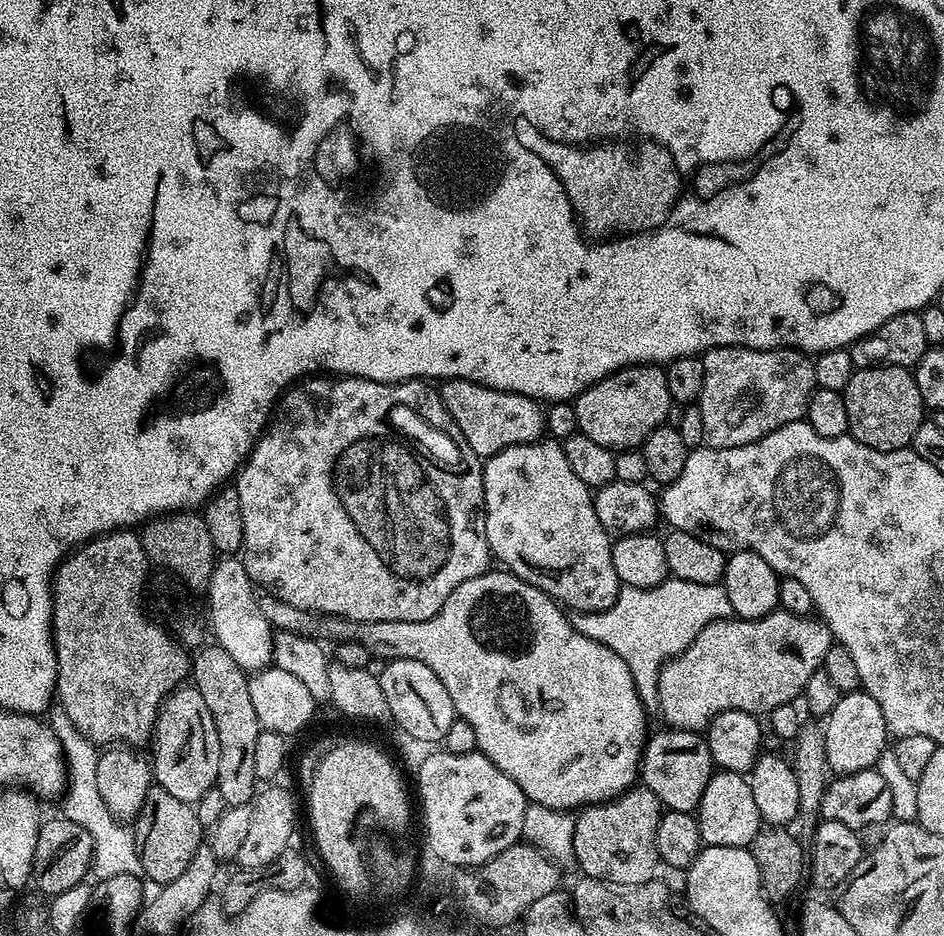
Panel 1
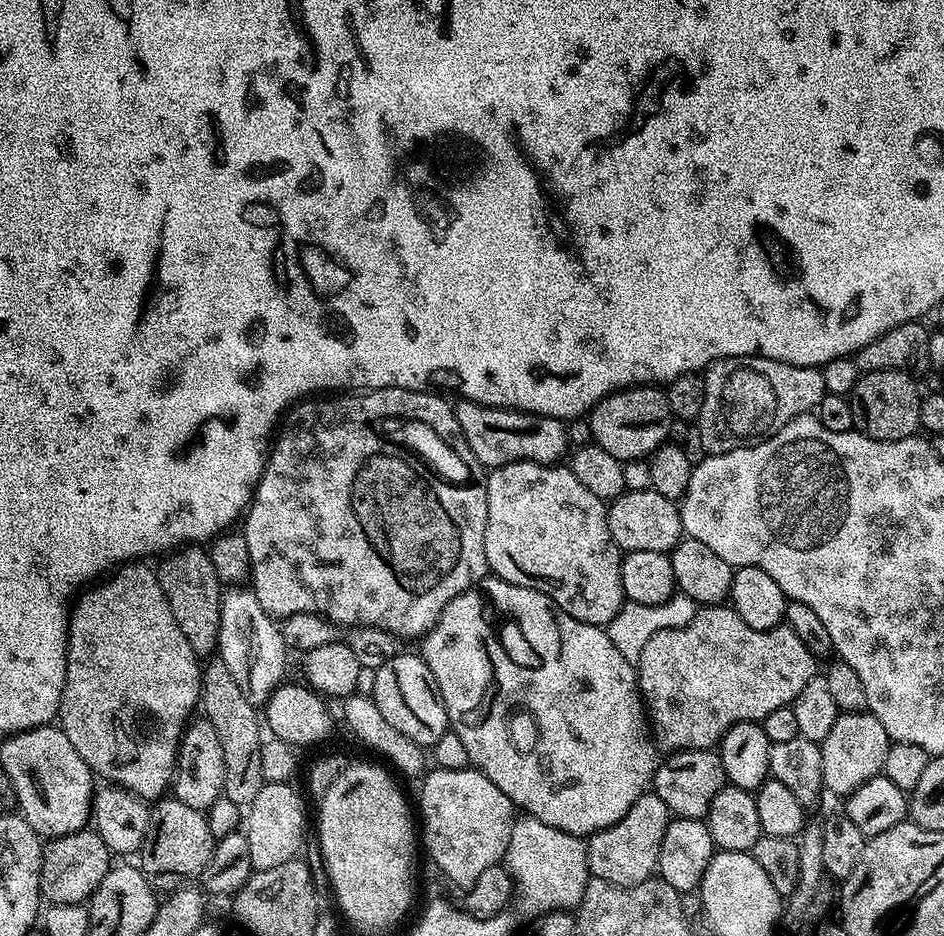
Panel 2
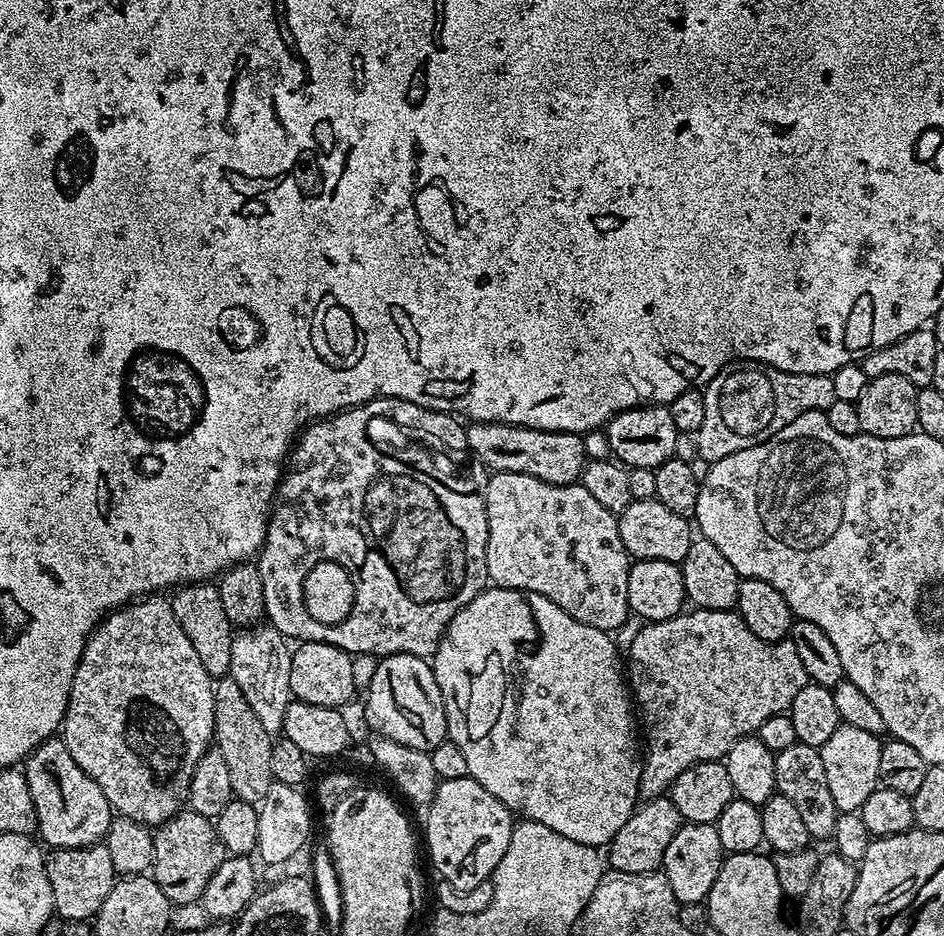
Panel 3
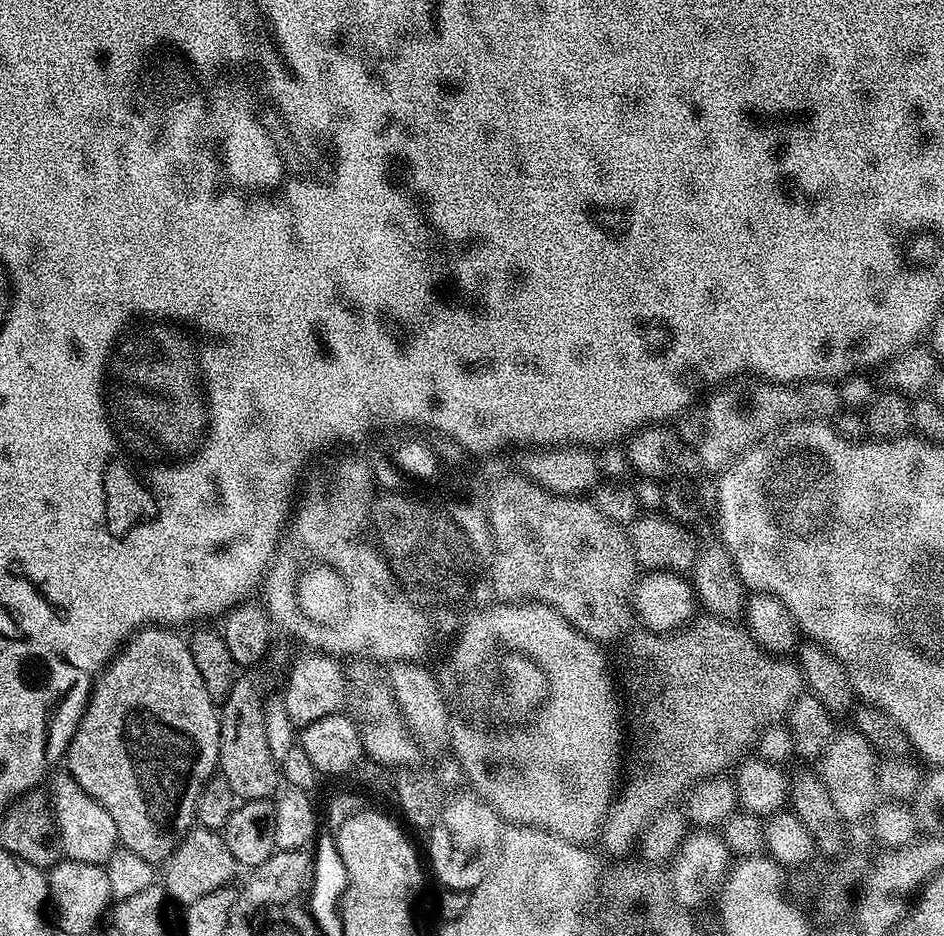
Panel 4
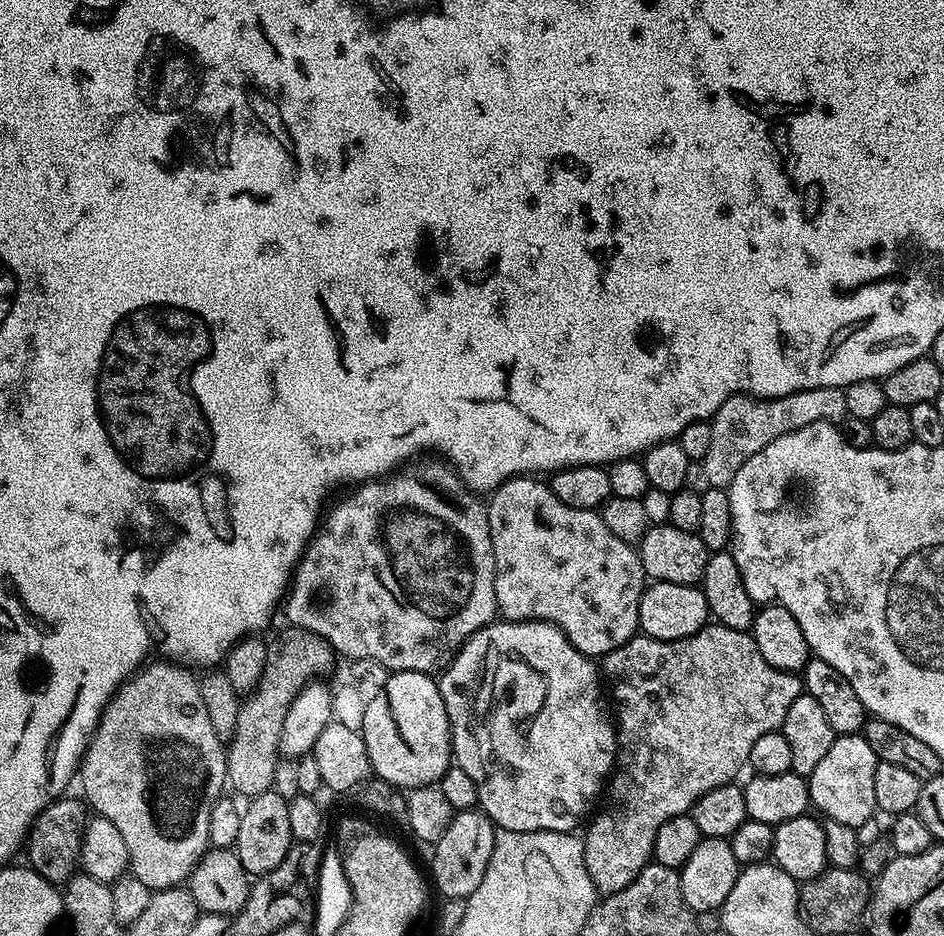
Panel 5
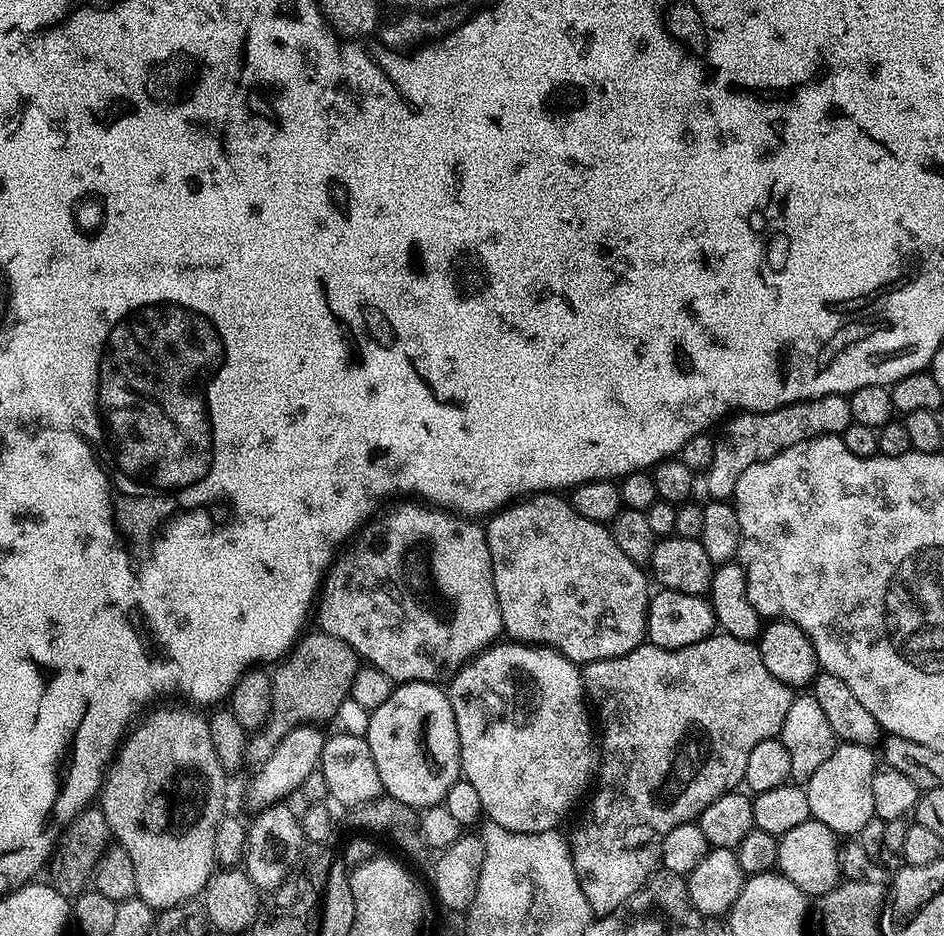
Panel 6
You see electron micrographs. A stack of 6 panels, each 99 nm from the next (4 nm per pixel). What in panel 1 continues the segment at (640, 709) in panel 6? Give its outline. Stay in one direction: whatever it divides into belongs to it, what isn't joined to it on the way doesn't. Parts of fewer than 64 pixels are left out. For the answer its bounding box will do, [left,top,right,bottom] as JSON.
[658,610,833,733]

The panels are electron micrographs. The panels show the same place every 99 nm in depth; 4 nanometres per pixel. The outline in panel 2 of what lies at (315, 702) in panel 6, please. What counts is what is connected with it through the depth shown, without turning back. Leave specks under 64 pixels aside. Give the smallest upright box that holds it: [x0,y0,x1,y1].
[200,658,264,806]

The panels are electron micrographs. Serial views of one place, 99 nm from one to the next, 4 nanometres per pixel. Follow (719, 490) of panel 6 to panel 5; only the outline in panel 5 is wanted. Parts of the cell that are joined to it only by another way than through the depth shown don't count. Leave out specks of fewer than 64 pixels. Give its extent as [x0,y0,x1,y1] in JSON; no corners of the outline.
[703,388,847,489]

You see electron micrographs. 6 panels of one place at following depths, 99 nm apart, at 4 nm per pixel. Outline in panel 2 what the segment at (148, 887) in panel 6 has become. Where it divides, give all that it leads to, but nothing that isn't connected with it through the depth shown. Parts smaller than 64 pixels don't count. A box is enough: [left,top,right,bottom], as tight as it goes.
[58,562,202,802]

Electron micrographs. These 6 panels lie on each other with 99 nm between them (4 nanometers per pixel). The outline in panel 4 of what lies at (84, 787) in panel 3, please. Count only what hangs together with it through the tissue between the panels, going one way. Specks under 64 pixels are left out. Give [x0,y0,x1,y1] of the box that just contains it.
[50,770,120,865]

